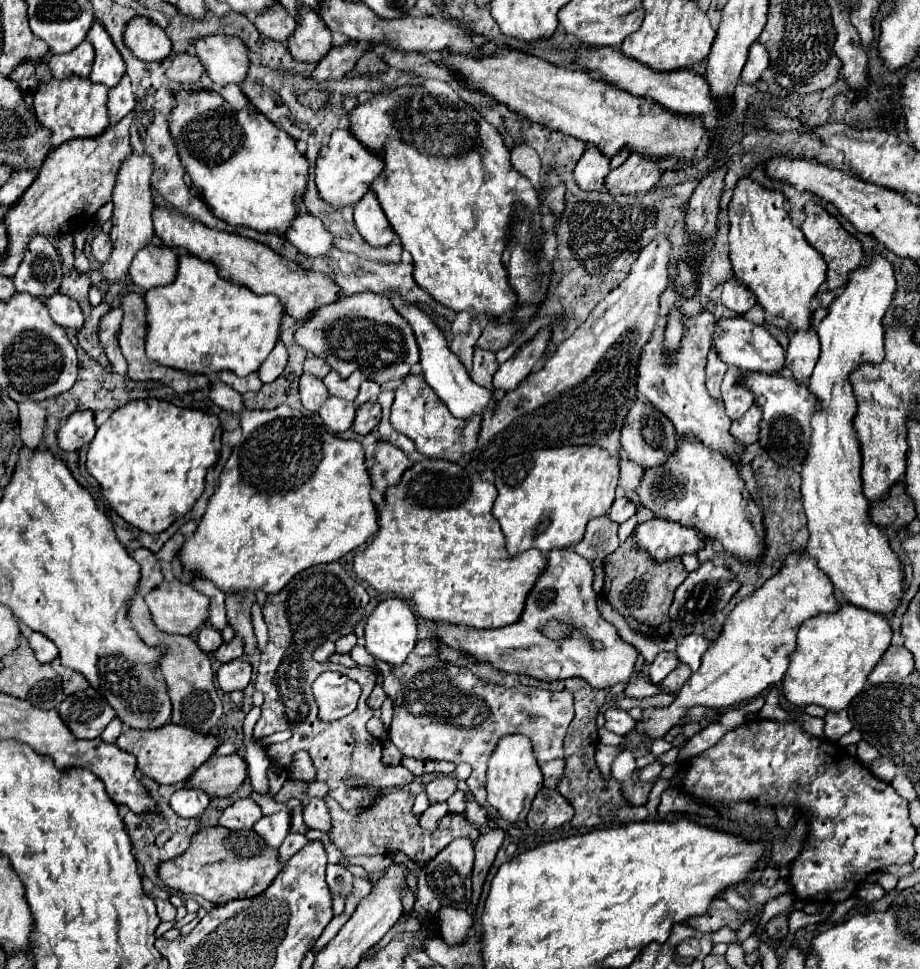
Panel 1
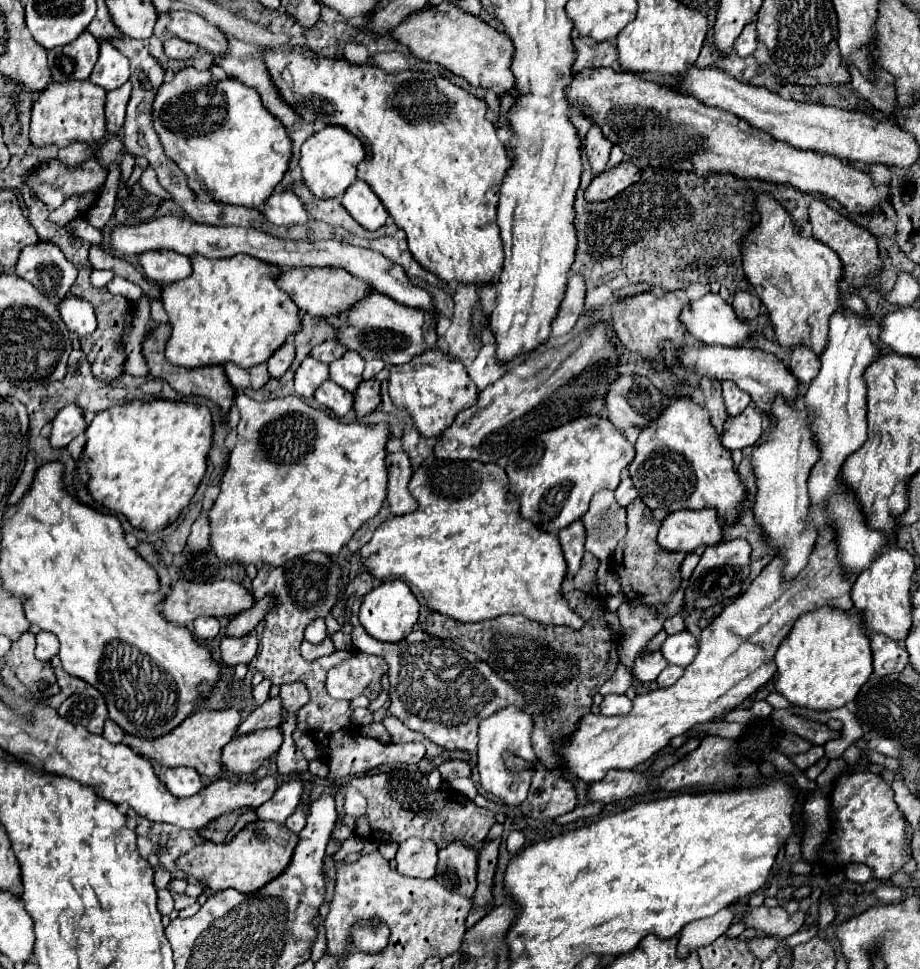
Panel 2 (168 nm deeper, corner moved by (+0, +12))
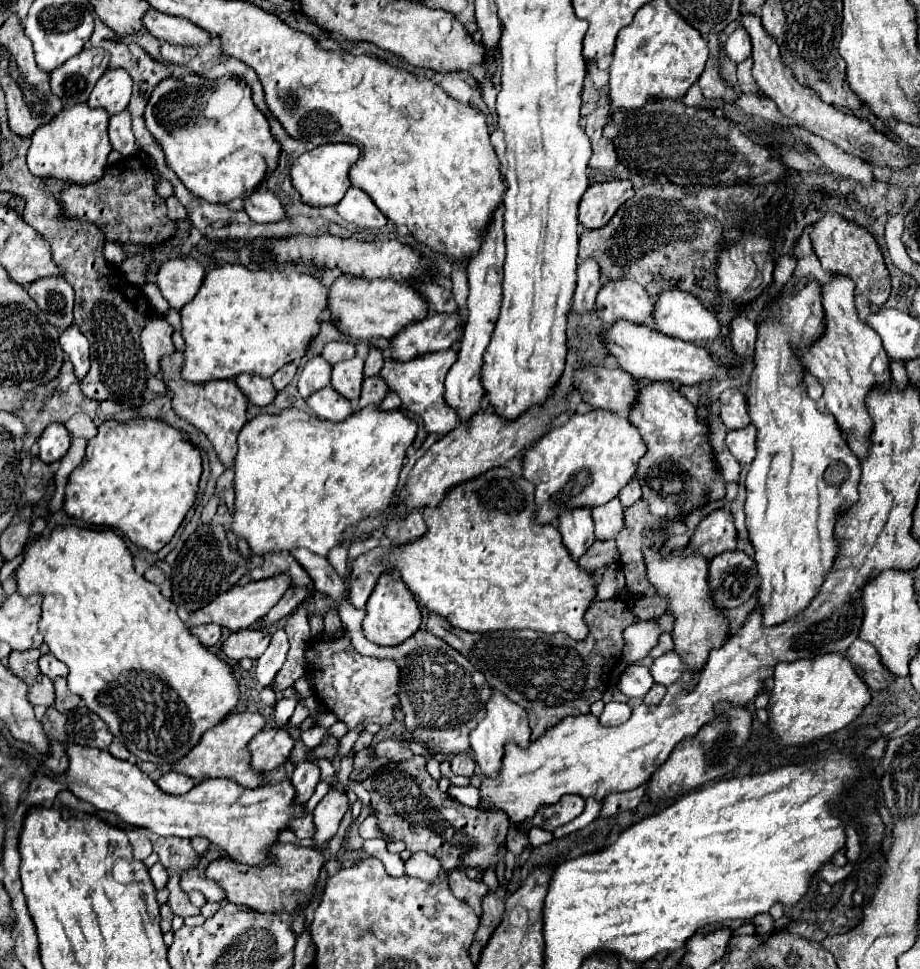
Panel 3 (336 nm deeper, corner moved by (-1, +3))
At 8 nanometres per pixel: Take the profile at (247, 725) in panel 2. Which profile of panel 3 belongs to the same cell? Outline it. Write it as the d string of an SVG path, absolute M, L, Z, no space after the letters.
M290 697L290 699L280 699L278 703L276 703L276 723L278 725L286 725L288 723L288 719L292 717L292 713L294 713L294 709L296 709L296 699L294 697Z

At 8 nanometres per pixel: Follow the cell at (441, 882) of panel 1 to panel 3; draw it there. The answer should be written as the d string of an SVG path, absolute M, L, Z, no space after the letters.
M452 871L450 889L452 889L454 897L466 901L478 915L482 913L482 897L488 893L488 887L482 881L468 879L462 871Z

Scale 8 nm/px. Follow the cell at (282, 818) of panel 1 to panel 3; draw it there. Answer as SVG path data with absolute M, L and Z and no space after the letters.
M314 761L298 763L292 773L292 783L296 787L296 801L306 803L312 797L318 781L320 781L320 767Z

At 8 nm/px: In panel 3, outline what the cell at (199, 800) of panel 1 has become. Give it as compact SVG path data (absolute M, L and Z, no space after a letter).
M170 771L170 773L162 773L162 777L156 781L156 785L158 785L162 791L170 793L170 795L182 795L182 793L190 791L196 783L194 783L194 779L190 779L188 775Z

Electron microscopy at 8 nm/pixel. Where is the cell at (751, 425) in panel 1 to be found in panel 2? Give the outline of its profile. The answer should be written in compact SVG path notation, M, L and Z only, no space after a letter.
M753 406L745 408L745 412L737 416L729 416L723 424L723 446L729 450L743 450L747 446L753 446L755 440L761 436L761 424L763 424L763 414L757 412Z

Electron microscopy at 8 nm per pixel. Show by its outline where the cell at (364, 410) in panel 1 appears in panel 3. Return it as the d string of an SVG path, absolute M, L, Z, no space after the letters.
M368 377L364 379L362 383L362 395L360 395L360 407L366 407L366 405L380 405L382 399L386 397L388 393L388 385L386 381L382 381L382 377Z

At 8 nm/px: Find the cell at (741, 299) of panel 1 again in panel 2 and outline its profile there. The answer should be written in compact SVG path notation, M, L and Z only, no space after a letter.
M739 290L733 296L733 308L737 316L741 316L743 320L753 320L759 314L759 306L761 306L761 300L749 290Z

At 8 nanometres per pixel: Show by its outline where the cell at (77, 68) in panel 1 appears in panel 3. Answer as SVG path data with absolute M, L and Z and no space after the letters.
M86 47L82 53L74 55L62 67L50 73L52 77L52 93L60 97L60 101L68 107L86 103L96 81L108 69L110 53L104 49Z

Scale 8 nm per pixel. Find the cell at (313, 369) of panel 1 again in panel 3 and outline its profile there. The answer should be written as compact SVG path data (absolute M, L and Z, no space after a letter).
M336 341L336 343L328 343L322 351L322 357L330 363L330 365L336 365L338 361L344 361L344 359L350 359L356 355L356 347L354 343L346 343L346 341Z

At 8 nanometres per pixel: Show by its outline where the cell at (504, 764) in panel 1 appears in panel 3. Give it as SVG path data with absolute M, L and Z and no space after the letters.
M494 691L492 697L486 701L486 715L478 723L478 727L470 733L470 747L474 751L474 759L480 767L480 771L486 777L496 777L502 765L502 753L504 753L504 743L514 741L520 747L526 747L530 743L530 725L526 711L520 705L514 705L506 695Z

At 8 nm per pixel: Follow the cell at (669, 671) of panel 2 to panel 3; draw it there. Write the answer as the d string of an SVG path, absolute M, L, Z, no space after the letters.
M652 685L652 689L644 695L642 703L646 703L646 705L658 705L664 699L664 695L666 695L666 687L664 685Z

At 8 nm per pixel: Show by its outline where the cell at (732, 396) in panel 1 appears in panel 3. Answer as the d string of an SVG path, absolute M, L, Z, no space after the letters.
M738 387L726 389L718 401L720 401L720 419L728 429L744 429L746 425L750 425L746 397Z

